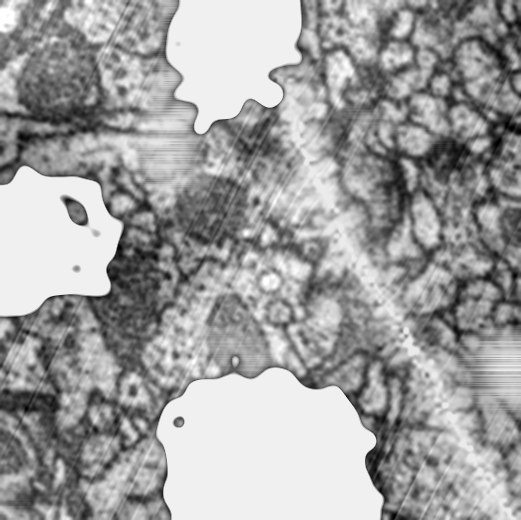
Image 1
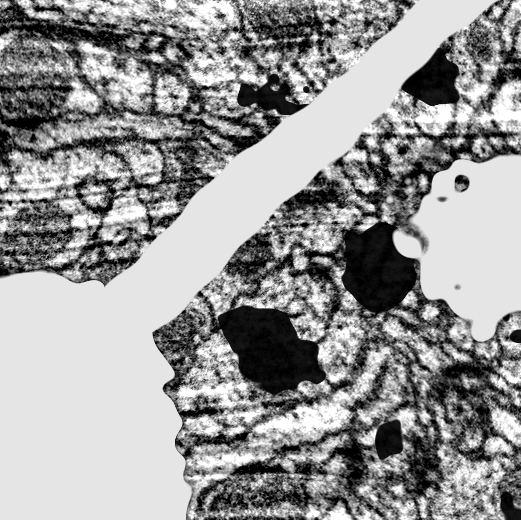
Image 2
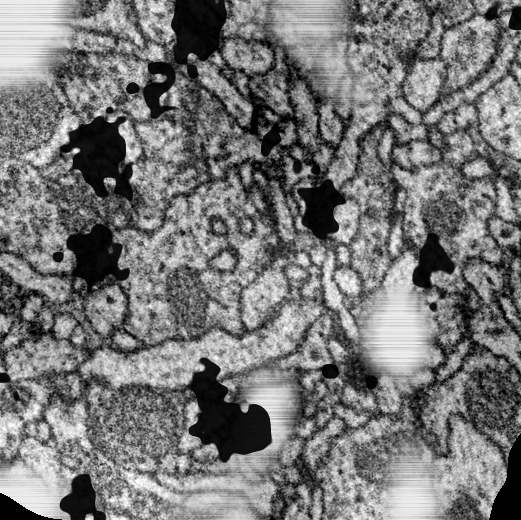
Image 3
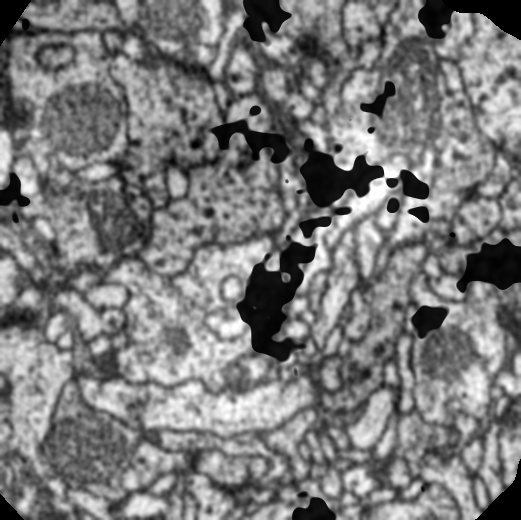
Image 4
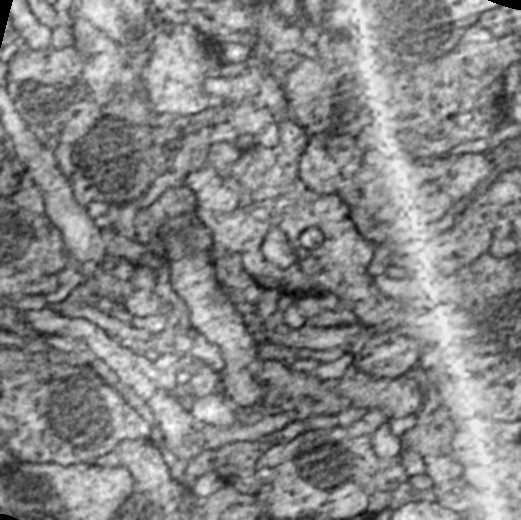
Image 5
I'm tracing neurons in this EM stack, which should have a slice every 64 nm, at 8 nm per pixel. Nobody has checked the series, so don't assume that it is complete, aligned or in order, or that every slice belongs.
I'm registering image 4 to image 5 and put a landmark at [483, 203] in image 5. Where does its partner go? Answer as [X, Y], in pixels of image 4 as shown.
[277, 118]

